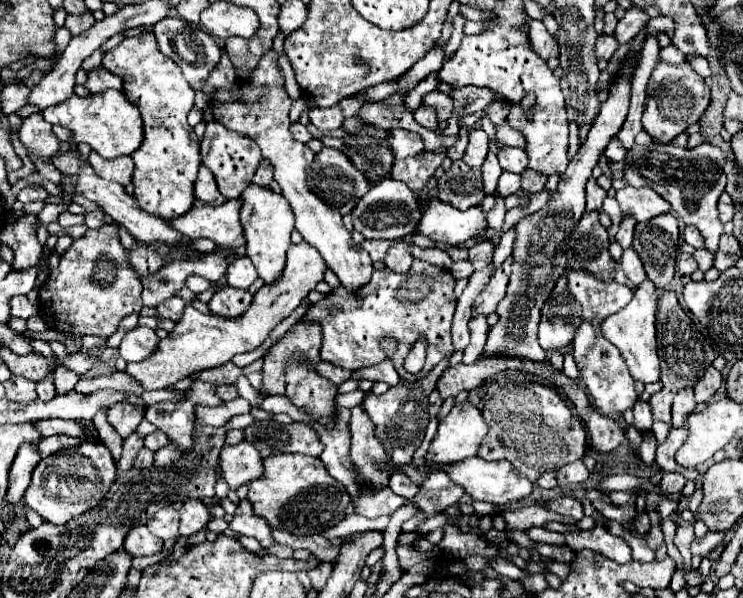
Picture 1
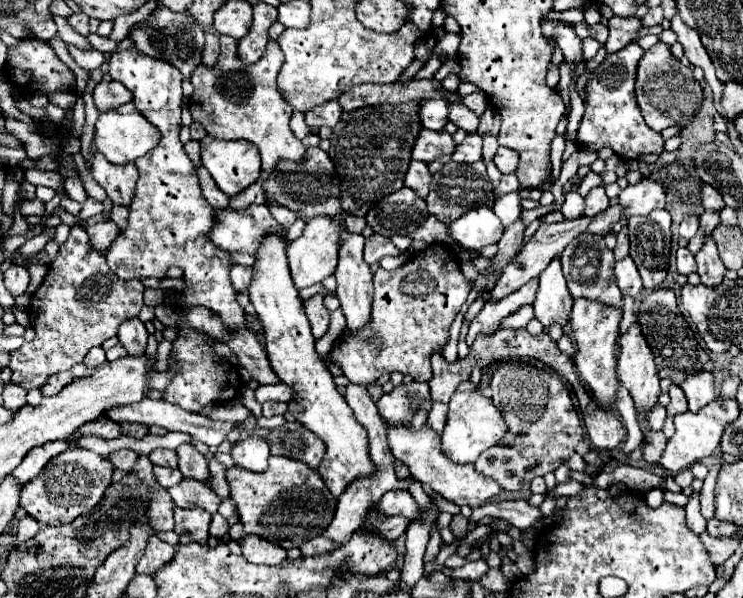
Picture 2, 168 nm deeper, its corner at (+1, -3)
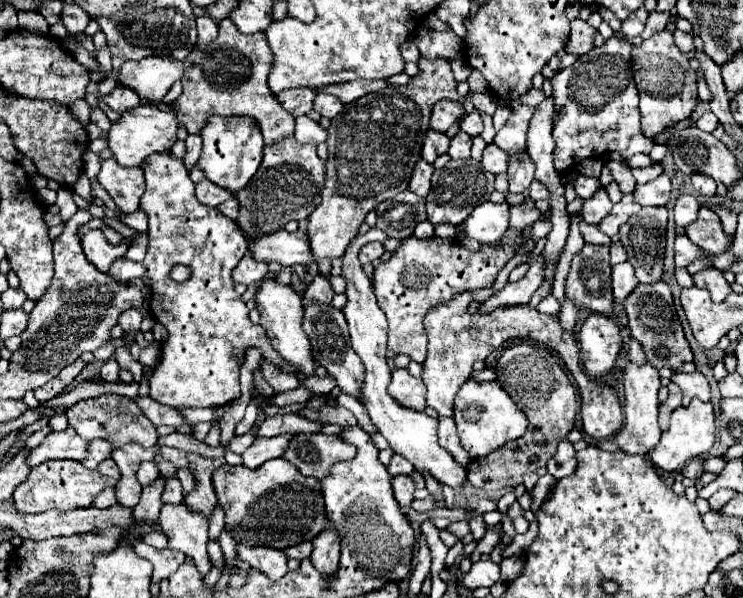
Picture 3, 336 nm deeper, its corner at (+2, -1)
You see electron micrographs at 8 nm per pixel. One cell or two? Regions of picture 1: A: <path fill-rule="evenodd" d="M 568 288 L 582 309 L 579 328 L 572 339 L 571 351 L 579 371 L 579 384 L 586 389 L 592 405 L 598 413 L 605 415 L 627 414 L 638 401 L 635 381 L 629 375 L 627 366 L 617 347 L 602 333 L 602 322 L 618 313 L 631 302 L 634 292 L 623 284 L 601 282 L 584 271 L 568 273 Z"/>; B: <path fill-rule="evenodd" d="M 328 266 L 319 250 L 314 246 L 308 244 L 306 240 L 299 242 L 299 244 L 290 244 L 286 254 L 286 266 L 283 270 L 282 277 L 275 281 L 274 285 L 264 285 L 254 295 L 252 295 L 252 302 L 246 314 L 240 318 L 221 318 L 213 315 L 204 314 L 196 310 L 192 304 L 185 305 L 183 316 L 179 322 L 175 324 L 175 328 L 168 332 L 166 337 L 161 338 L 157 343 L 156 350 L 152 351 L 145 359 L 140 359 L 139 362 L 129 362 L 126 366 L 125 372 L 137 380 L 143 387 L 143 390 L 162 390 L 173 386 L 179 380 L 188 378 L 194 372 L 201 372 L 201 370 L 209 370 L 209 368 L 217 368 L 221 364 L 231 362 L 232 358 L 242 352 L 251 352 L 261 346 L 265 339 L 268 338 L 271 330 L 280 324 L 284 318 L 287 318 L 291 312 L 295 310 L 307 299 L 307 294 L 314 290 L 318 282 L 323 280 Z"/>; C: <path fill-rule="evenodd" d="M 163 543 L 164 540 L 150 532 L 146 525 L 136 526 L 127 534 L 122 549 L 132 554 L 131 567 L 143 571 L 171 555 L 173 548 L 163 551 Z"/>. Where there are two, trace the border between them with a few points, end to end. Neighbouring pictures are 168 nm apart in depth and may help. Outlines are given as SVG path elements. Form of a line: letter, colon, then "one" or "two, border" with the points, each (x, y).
A: one
B: one
C: two, border (162, 550), (144, 556), (132, 555)

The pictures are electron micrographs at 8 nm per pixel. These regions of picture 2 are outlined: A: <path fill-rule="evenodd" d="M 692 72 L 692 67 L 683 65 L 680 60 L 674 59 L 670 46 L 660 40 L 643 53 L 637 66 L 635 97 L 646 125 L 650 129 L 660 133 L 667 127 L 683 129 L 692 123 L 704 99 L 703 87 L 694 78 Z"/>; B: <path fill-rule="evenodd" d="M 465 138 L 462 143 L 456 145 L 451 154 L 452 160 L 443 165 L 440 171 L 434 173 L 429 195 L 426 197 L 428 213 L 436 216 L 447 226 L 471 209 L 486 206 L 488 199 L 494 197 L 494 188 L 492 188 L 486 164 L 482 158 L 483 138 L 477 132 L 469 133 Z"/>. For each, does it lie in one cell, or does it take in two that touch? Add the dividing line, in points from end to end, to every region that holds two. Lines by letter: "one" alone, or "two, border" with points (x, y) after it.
A: one
B: two, border (452, 160), (456, 162), (482, 160)

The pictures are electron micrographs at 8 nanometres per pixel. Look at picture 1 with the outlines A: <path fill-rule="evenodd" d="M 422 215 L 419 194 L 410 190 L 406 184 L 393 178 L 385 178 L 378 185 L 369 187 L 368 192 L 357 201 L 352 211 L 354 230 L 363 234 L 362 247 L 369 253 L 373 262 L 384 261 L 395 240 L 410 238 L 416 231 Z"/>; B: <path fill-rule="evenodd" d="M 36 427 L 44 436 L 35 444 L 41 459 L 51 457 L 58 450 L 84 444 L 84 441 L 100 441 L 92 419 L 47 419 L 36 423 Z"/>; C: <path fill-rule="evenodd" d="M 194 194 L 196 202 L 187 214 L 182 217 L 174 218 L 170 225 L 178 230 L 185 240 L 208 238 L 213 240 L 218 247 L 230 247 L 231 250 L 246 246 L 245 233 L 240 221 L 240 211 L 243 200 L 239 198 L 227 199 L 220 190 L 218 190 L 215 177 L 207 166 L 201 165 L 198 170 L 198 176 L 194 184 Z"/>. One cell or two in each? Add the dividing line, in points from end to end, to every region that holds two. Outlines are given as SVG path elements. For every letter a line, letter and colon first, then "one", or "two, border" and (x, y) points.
A: two, border (364, 239), (382, 238), (394, 241)
B: two, border (44, 437), (63, 433), (72, 437), (79, 437), (83, 441)
C: two, border (196, 199), (198, 198), (209, 204), (220, 204), (227, 199)

